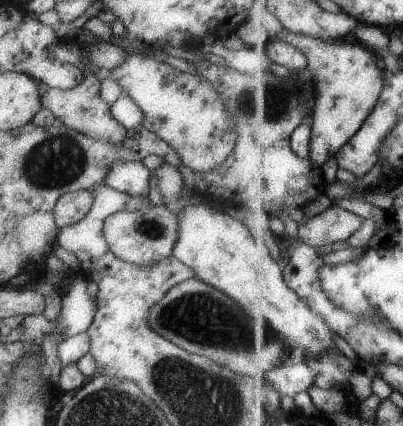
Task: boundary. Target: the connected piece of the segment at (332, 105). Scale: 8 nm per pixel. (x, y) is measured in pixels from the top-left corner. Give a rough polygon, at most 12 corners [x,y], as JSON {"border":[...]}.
{"border":[[284,29],[316,81],[312,158],[362,130],[387,73],[365,44]]}

